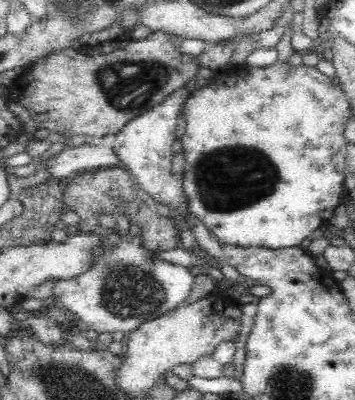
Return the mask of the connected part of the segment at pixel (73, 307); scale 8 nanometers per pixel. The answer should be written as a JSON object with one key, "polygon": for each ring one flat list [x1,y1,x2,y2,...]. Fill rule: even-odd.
{"polygon":[[99,222,89,232,96,238,90,247,90,265,84,273,78,273,70,279,50,281,52,287,52,303,58,306,82,330,91,330,101,333,132,332,138,325,150,318,159,317,162,313,181,305,189,295,193,283,193,276,188,267,176,265,166,261,161,255,162,251,152,251,144,245,143,232,137,235,120,235,118,229,100,226],[93,247,100,247,94,255]]}

